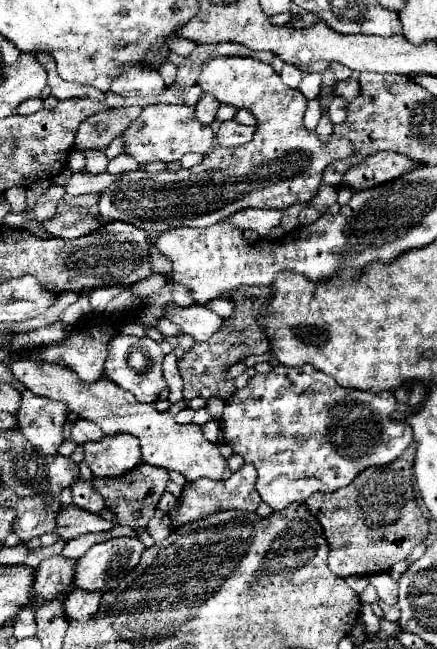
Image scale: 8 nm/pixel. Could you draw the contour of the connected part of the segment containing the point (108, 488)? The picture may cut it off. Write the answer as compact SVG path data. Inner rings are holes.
M140 462L136 468L132 468L132 472L126 472L124 476L94 478L92 484L94 484L94 490L102 494L106 508L118 516L118 524L126 526L130 518L142 518L142 516L150 518L154 514L160 494L166 490L166 484L168 484L168 470Z

